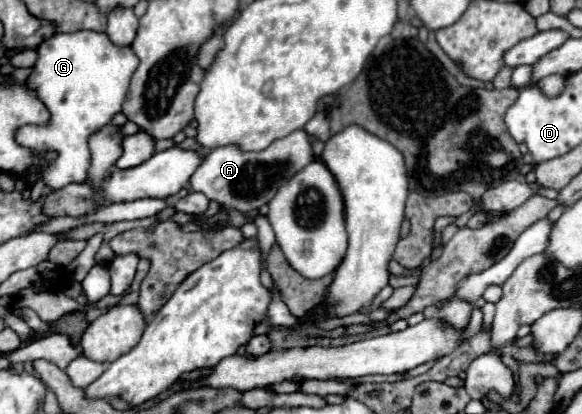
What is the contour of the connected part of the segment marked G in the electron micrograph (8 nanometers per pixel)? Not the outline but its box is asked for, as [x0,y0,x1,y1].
[18,31,138,189]

